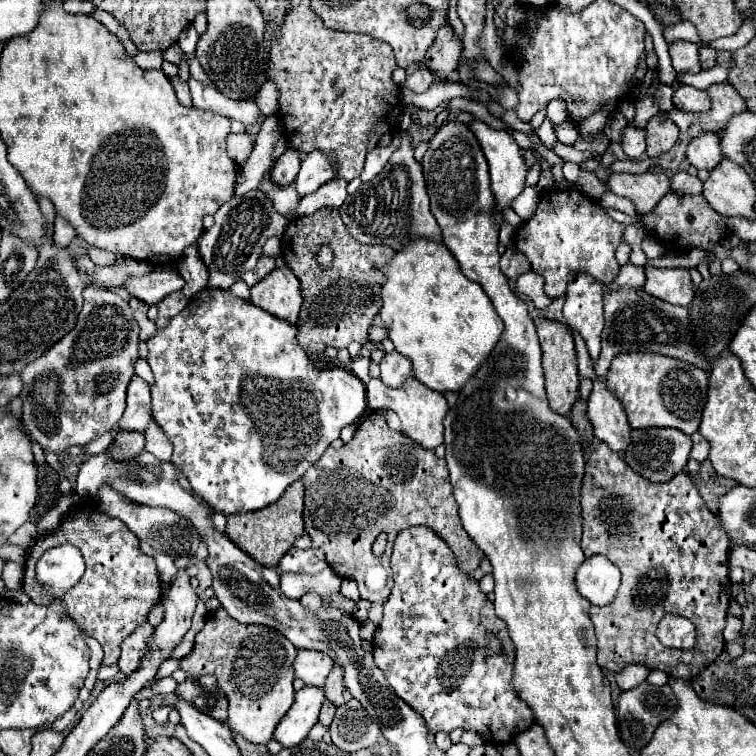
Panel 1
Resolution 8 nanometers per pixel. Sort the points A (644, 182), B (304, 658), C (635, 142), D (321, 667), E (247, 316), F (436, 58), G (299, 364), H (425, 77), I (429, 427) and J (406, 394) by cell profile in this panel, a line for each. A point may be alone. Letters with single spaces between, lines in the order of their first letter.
A
B D
C
E G
F
H
I J

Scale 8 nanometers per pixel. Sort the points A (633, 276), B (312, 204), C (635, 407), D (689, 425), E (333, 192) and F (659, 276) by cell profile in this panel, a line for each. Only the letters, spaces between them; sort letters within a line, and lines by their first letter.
A
B E
C D
F

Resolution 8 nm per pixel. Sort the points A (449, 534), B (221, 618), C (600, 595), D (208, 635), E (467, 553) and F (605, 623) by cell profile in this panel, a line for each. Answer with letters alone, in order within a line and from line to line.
A E
B D
C
F

